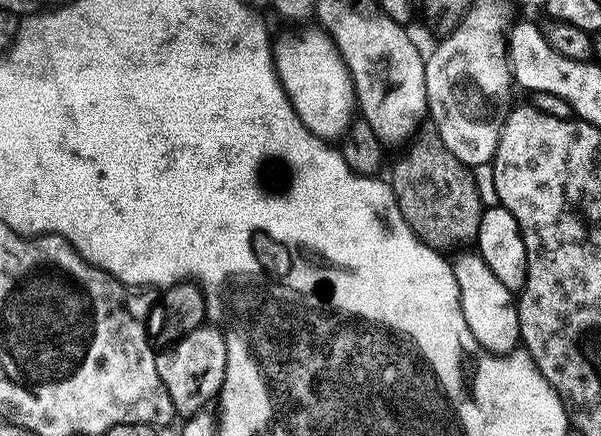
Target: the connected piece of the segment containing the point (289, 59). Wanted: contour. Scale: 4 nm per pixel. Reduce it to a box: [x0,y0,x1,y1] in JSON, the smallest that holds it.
[275,31,357,142]

